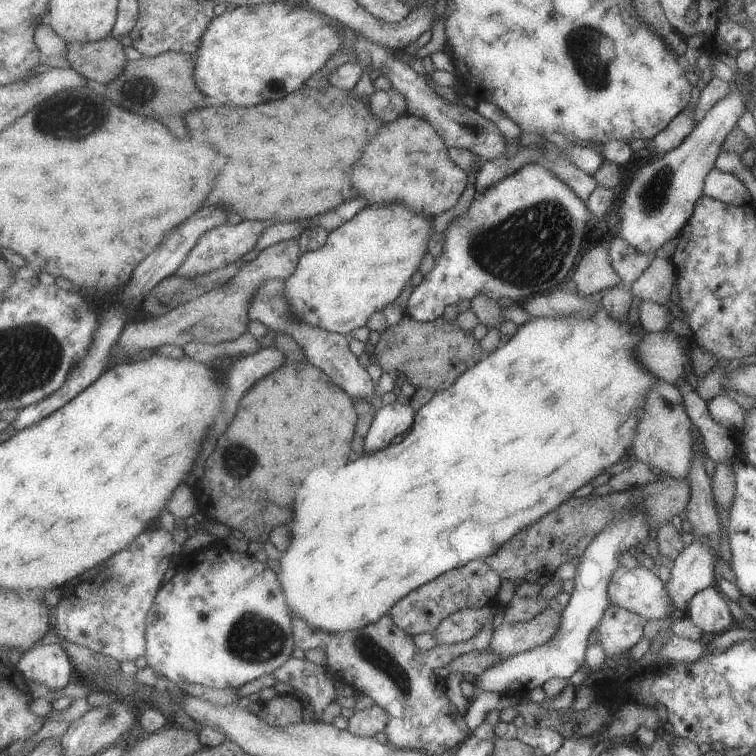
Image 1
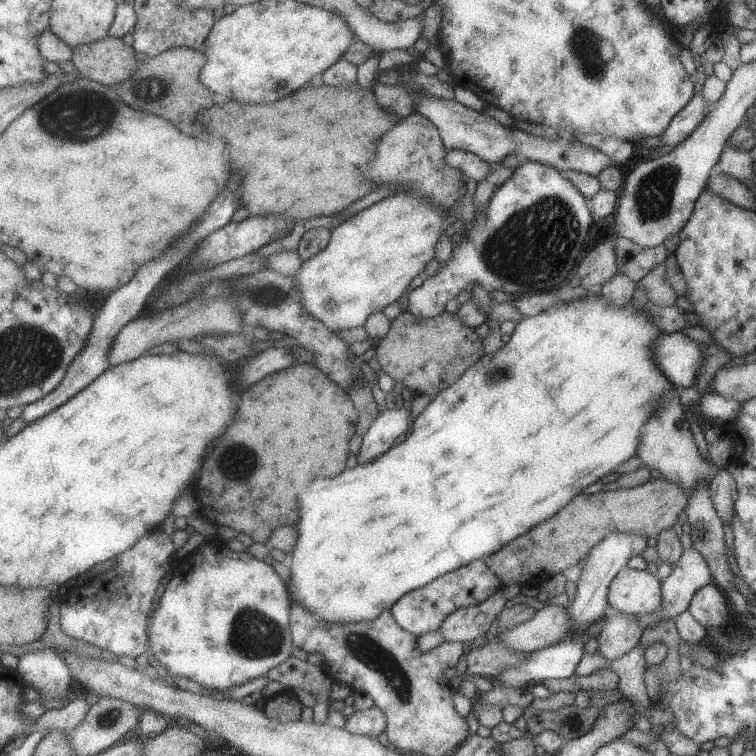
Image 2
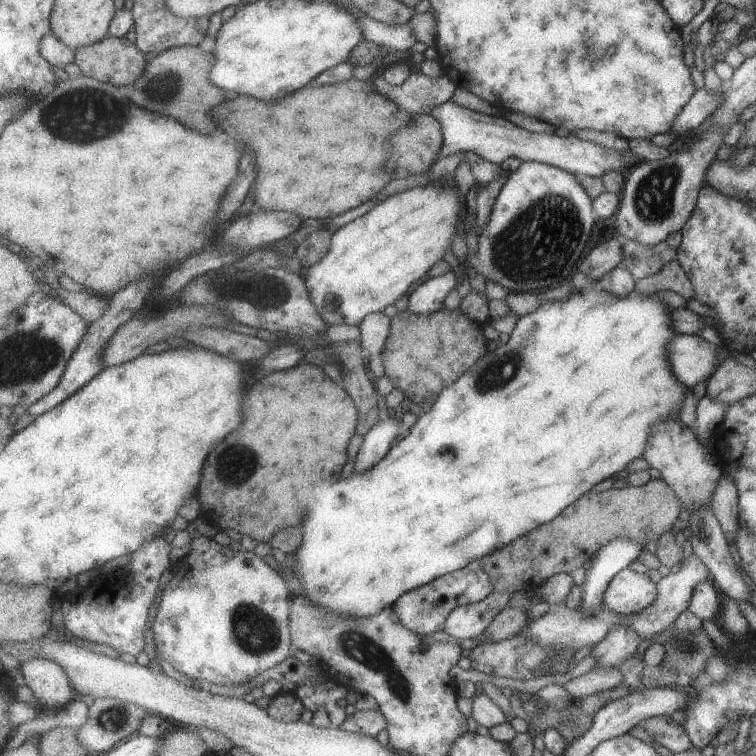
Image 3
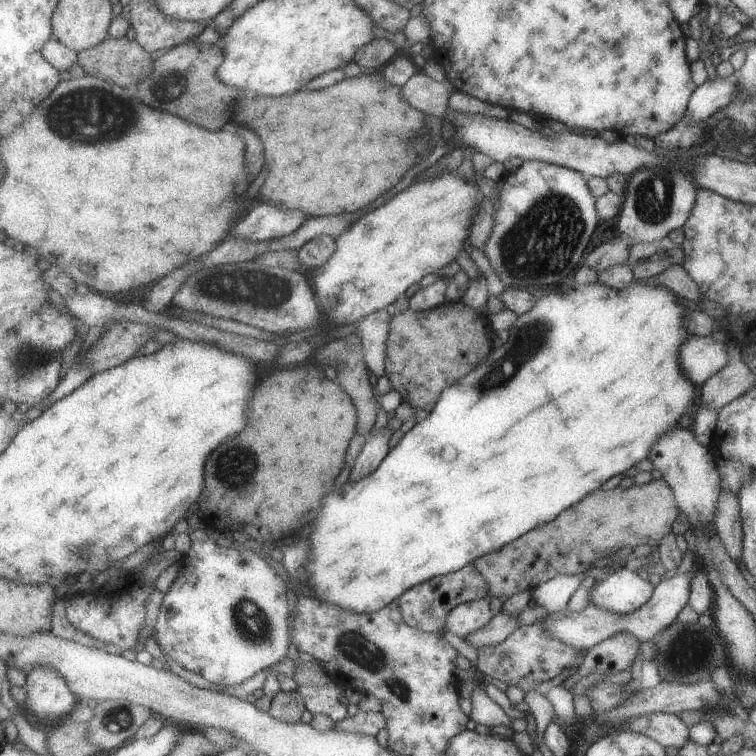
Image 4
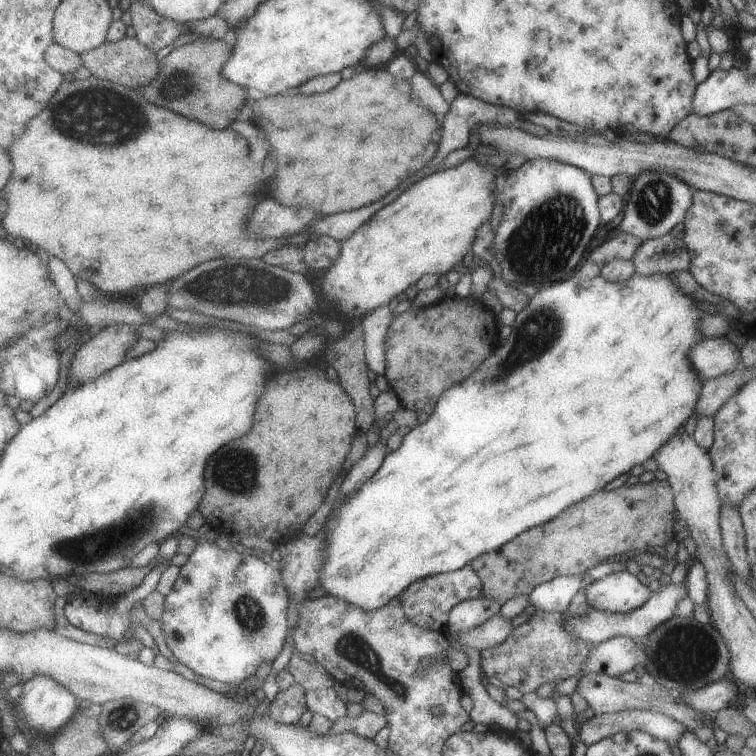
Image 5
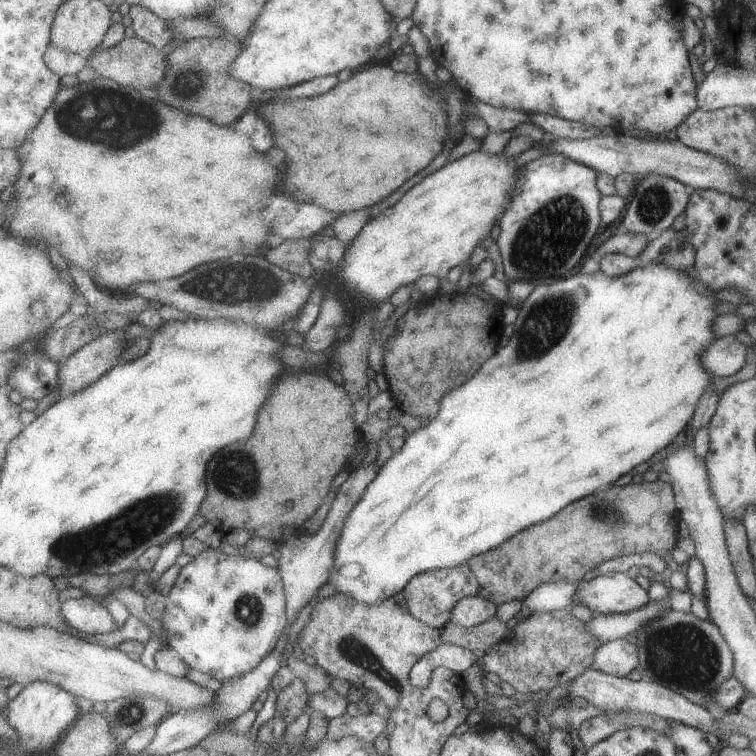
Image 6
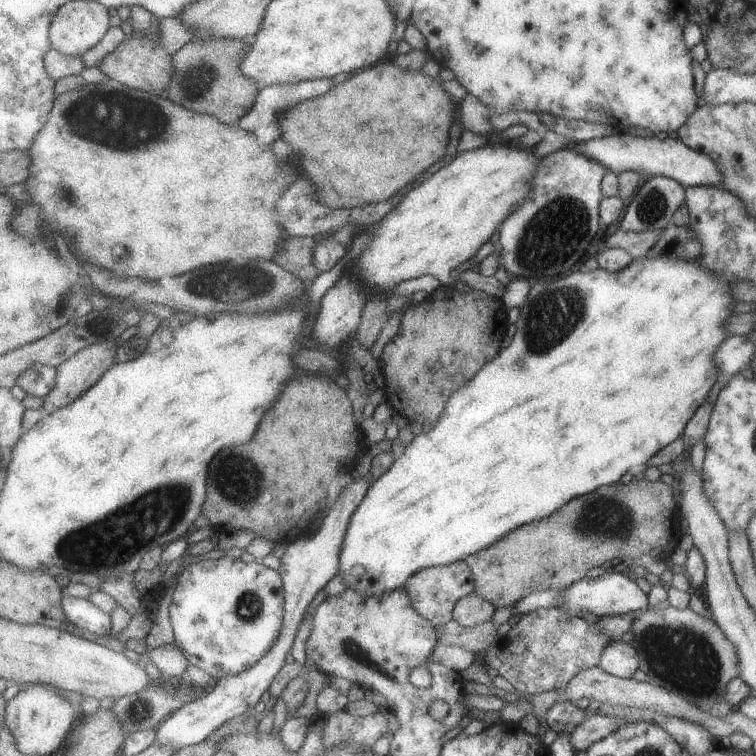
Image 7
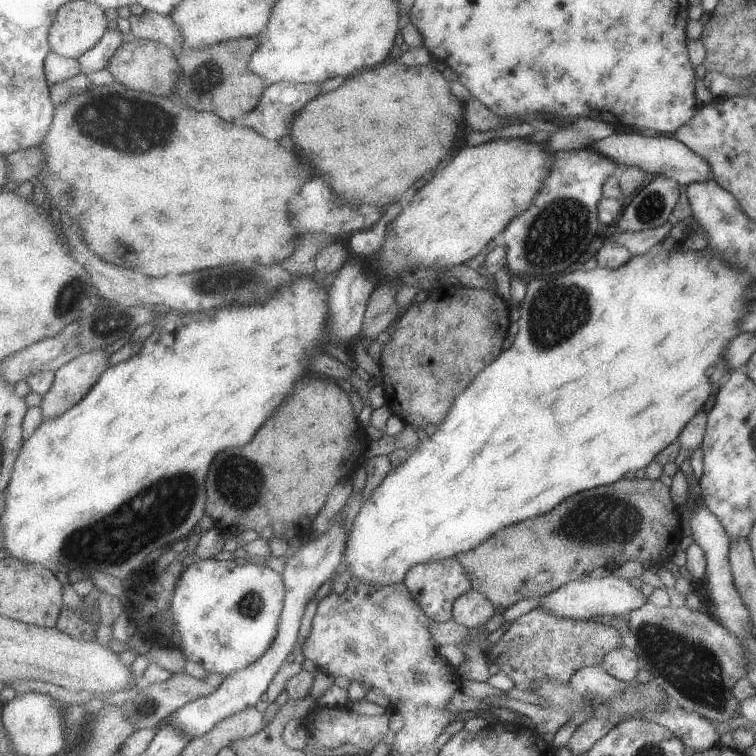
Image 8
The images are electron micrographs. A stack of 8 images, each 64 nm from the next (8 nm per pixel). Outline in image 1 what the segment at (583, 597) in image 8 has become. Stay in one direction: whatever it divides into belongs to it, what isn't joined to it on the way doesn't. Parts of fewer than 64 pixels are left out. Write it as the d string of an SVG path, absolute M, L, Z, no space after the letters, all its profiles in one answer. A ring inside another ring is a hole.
M618 567L608 587L612 605L639 614L645 619L666 618L674 612L666 585L646 567Z

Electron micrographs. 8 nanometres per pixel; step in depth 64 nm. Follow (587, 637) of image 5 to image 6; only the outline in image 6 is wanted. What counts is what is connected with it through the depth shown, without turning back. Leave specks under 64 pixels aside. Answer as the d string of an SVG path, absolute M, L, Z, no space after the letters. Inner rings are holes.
M668 590L668 595L663 598L662 600L660 601L650 601L645 607L642 607L642 608L639 608L638 610L635 610L635 611L632 611L632 612L629 612L629 613L620 613L620 614L609 614L609 615L603 615L603 614L595 614L594 613L594 616L592 618L592 620L588 623L586 623L586 628L588 629L588 632L592 635L592 636L595 636L596 638L598 638L598 640L601 642L601 643L605 643L605 642L610 642L610 641L613 641L613 640L616 640L616 639L622 639L624 638L627 634L634 634L645 622L648 622L649 620L652 620L654 617L657 617L660 613L663 613L666 609L670 609L670 604L669 602L671 601L671 596L669 595L669 590Z

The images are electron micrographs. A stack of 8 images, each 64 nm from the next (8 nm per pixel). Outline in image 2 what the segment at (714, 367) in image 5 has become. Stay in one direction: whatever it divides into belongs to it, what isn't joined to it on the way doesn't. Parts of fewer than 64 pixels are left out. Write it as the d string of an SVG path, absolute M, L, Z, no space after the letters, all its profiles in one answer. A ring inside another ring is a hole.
M681 332L664 333L655 342L655 361L666 375L666 378L676 386L677 389L685 389L696 384L696 376L702 370L704 364L704 348L702 343L693 340Z

